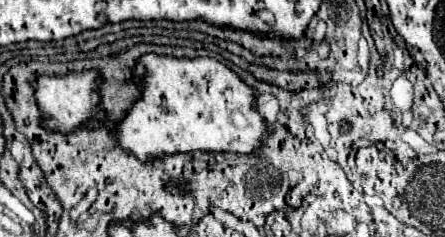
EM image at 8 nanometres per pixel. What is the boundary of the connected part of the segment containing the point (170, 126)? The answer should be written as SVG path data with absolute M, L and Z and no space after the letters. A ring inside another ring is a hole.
M145 54L135 74L143 86L143 98L133 104L127 118L119 126L111 126L119 132L119 142L125 150L131 150L139 160L157 158L163 154L205 150L205 152L239 152L249 154L261 146L261 136L267 132L263 116L255 110L255 92L227 66L213 58L167 58L157 54Z

